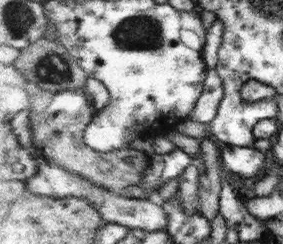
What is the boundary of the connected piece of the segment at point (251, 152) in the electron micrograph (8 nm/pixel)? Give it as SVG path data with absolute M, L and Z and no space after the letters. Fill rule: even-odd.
M222 146L222 165L224 171L231 171L245 178L261 177L267 167L267 155L250 147Z

